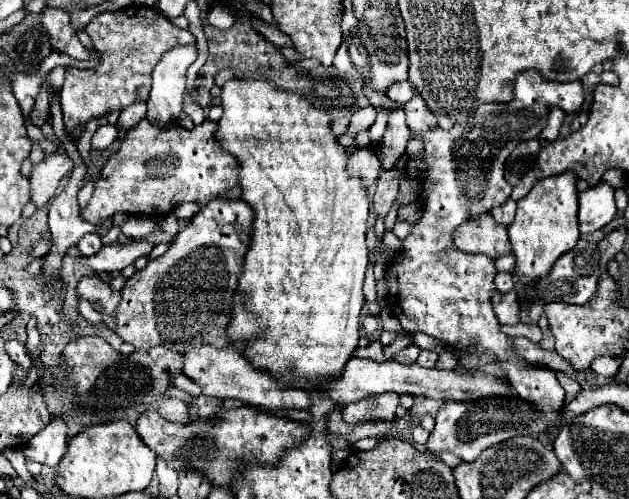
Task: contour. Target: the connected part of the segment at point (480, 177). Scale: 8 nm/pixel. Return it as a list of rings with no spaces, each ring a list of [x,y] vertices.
[[[529,69],[529,71],[521,71],[517,75],[511,101],[485,103],[485,105],[477,107],[473,113],[465,115],[461,121],[457,121],[453,125],[453,129],[441,129],[441,127],[429,129],[423,137],[425,153],[421,157],[421,161],[427,165],[427,169],[421,173],[421,179],[419,179],[419,183],[421,183],[421,219],[413,225],[411,233],[405,239],[401,239],[401,251],[397,251],[395,255],[383,241],[377,241],[377,247],[373,251],[369,251],[369,263],[373,263],[373,265],[377,263],[379,253],[383,253],[387,259],[385,283],[389,289],[389,309],[399,319],[403,331],[407,331],[407,333],[423,331],[447,345],[453,345],[455,351],[461,351],[467,355],[493,353],[495,363],[503,369],[505,377],[511,379],[513,389],[523,399],[531,401],[541,411],[541,419],[545,419],[549,423],[553,423],[553,419],[557,417],[557,411],[561,409],[561,405],[565,401],[565,391],[561,389],[561,385],[555,377],[555,371],[547,371],[545,367],[533,365],[533,363],[525,361],[523,357],[515,355],[513,339],[501,331],[501,325],[499,325],[497,317],[493,315],[491,297],[497,291],[495,283],[493,283],[493,277],[497,275],[495,259],[459,251],[453,243],[453,231],[461,223],[475,219],[477,215],[489,213],[493,207],[499,207],[501,203],[505,203],[511,197],[513,187],[507,183],[503,173],[505,173],[505,161],[507,161],[509,153],[521,141],[519,135],[539,135],[547,123],[547,113],[553,107],[561,107],[565,113],[573,113],[573,111],[581,109],[581,103],[583,103],[581,81],[571,81],[571,83],[549,81],[543,75],[539,75],[539,71]]]

